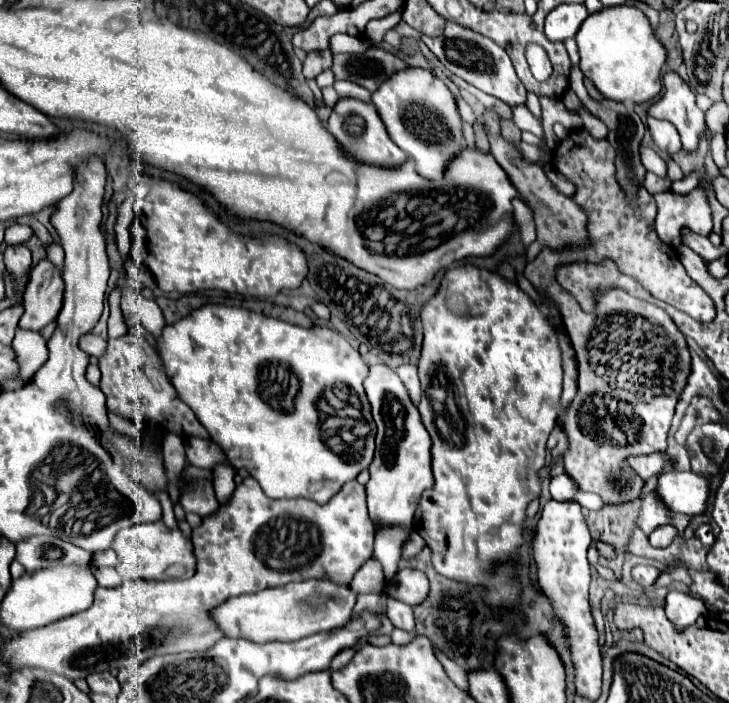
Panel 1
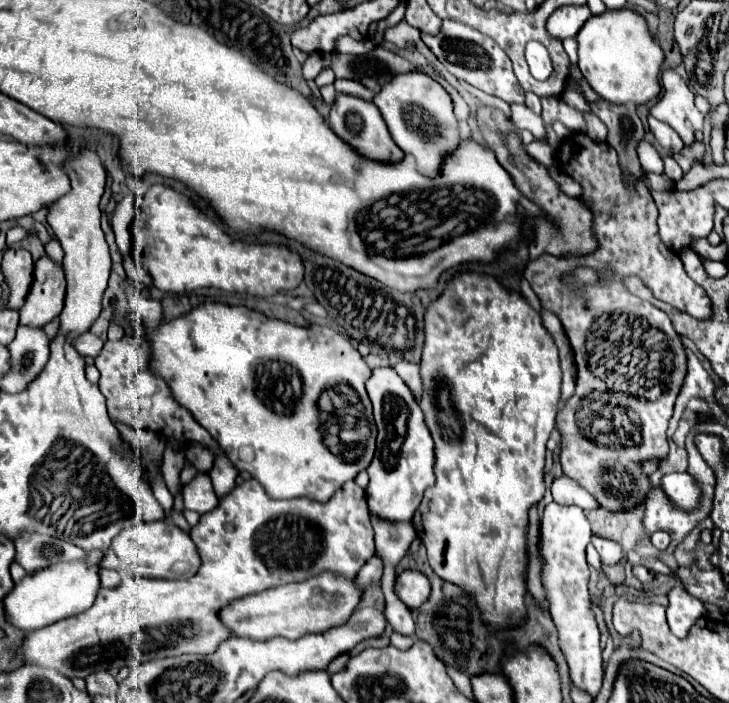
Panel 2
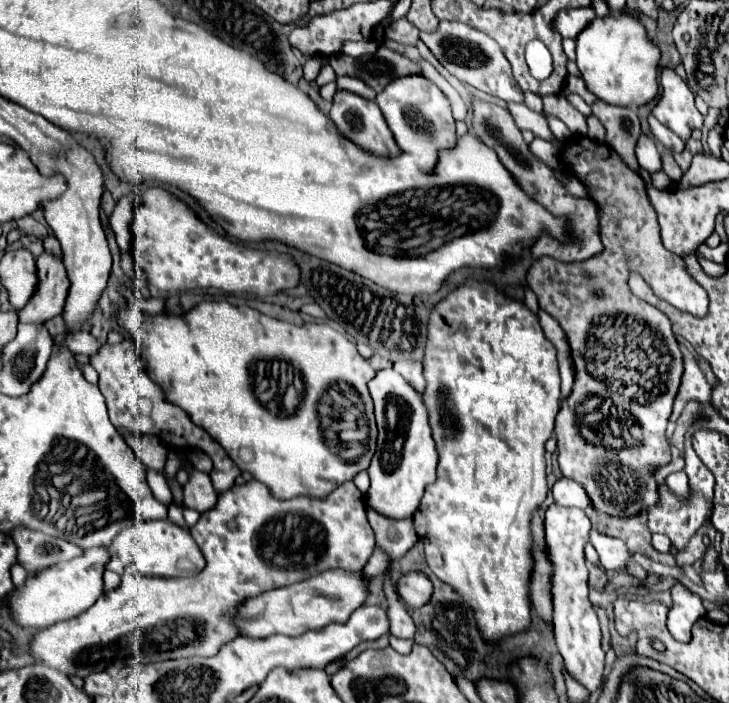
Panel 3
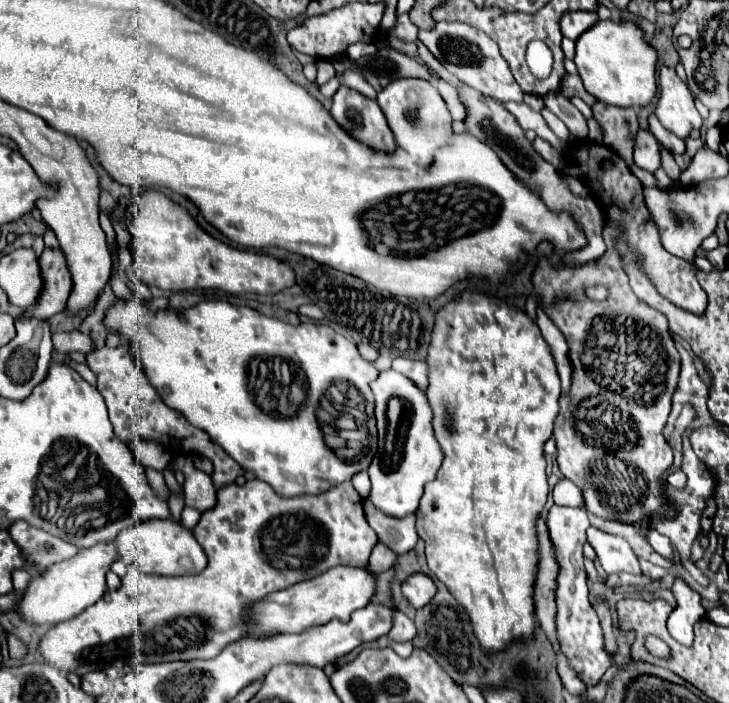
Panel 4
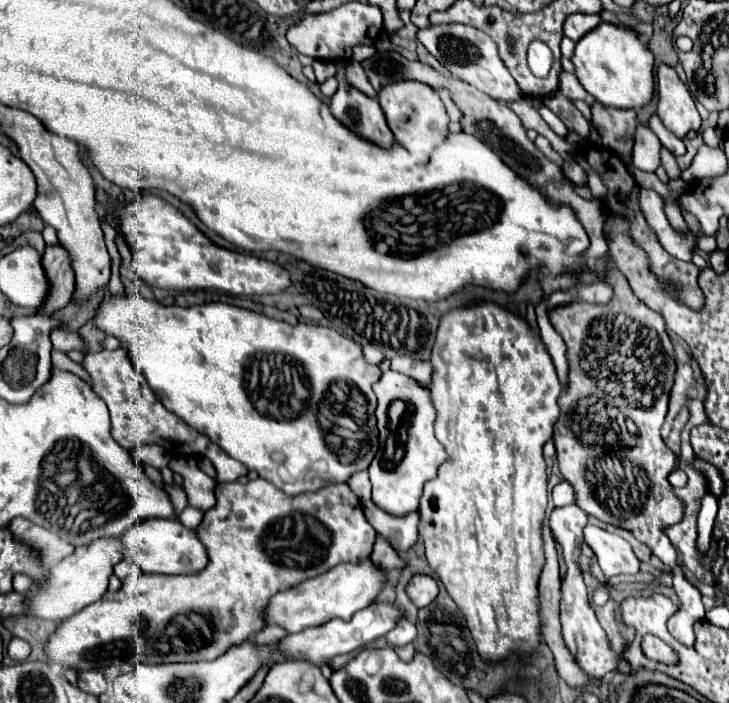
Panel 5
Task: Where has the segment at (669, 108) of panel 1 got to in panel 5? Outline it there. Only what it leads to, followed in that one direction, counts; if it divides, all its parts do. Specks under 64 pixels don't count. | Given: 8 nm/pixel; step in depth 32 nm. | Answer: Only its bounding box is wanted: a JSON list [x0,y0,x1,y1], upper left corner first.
[656,64,700,138]

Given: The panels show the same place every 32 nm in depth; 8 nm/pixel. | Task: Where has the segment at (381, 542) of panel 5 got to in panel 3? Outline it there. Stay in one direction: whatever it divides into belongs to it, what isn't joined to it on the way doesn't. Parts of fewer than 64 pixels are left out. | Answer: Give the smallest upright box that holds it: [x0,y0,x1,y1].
[364,546,390,578]

